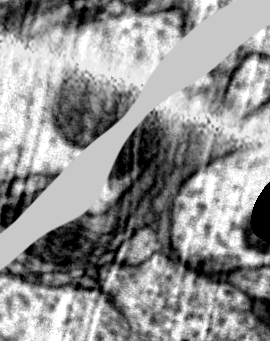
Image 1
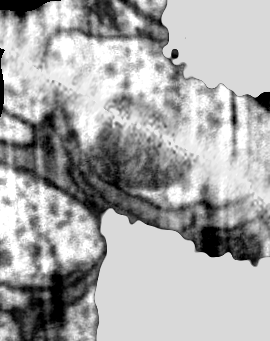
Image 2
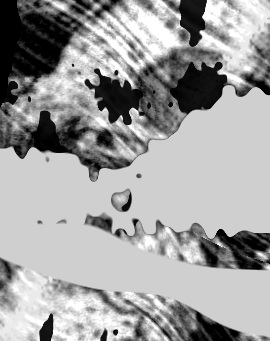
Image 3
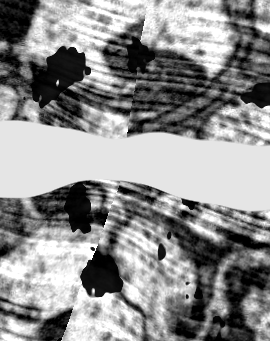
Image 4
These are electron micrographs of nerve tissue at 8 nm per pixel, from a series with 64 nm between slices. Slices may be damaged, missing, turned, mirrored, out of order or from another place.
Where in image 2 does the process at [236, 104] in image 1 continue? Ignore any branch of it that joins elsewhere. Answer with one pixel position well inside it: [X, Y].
[18, 85]

